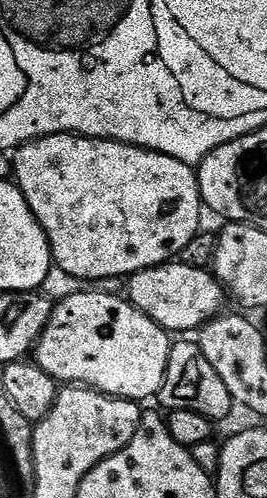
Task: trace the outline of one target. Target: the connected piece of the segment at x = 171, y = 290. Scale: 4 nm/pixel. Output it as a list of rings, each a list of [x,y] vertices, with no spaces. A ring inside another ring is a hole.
[[[180,262],[160,264],[128,277],[129,303],[135,305],[147,318],[170,334],[193,334],[222,315],[221,308],[227,301],[227,293],[212,271]],[[193,332],[193,333],[189,333]]]

